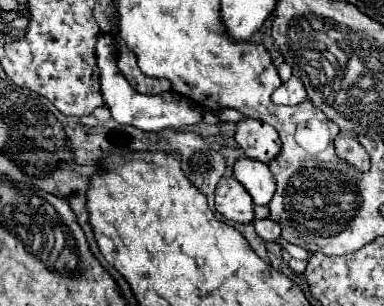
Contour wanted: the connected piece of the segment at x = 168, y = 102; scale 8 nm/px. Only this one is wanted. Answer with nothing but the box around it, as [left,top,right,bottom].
[96,33,204,131]

